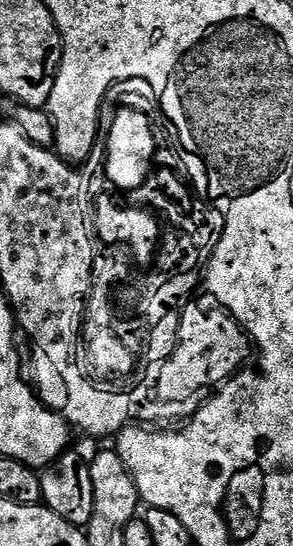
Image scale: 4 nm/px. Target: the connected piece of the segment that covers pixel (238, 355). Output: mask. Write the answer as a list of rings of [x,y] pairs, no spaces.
[[[189,301],[183,307],[180,342],[162,368],[164,376],[161,378],[160,390],[168,401],[187,398],[188,395],[196,398],[204,386],[204,378],[209,378],[215,384],[223,383],[239,371],[236,369],[247,360],[248,350],[250,354],[248,335],[227,310],[222,310],[215,304],[199,306],[197,302]]]

